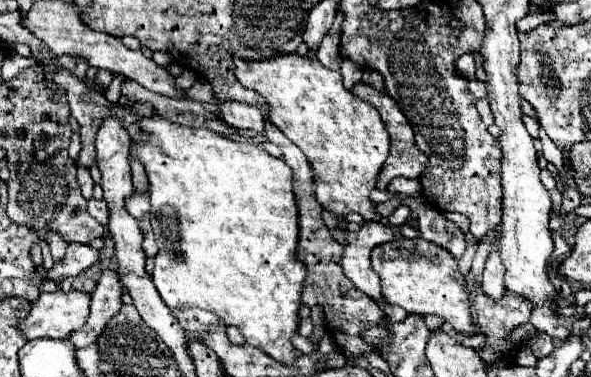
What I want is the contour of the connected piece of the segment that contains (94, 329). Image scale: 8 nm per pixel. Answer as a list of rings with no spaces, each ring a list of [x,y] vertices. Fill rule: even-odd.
[[[105,269],[93,291],[89,319],[83,329],[71,333],[69,341],[75,347],[87,347],[87,345],[95,343],[95,339],[101,335],[101,331],[109,323],[109,319],[113,315],[117,315],[117,311],[121,309],[121,305],[123,305],[121,295],[123,295],[123,285],[121,285],[117,273],[111,269]]]

